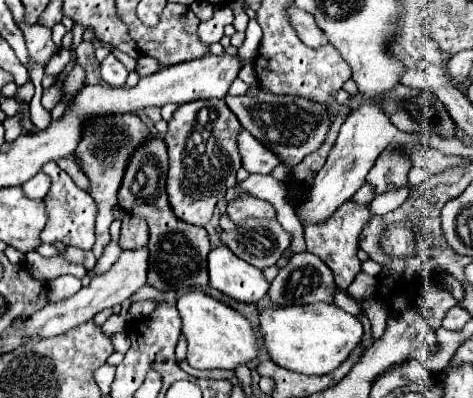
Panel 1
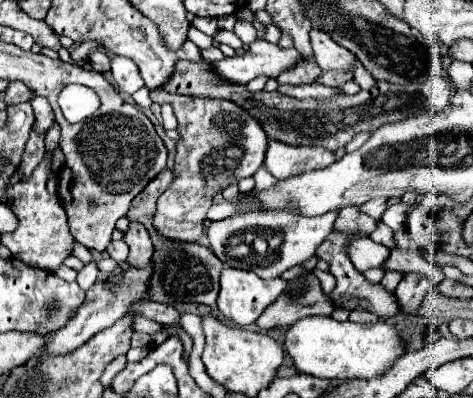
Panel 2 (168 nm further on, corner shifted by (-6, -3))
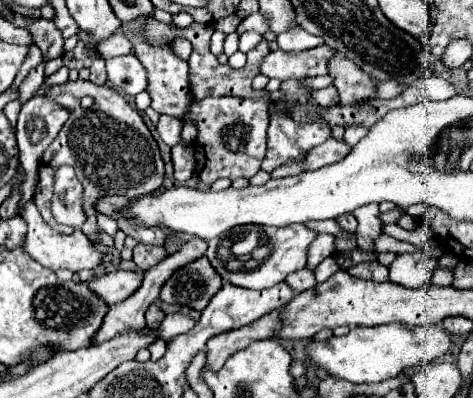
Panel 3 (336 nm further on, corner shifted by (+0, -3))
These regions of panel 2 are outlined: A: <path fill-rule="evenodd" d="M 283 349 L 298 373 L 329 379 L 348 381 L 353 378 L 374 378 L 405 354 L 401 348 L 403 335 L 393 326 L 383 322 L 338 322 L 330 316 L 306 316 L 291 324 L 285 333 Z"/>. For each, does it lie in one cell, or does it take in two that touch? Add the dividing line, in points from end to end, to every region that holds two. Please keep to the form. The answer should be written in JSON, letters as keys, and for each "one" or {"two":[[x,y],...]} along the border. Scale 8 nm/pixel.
{"A":"one"}

